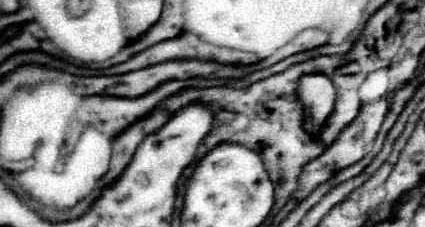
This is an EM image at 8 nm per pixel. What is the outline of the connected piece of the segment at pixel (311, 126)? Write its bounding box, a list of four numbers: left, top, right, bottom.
[298,73,336,133]

